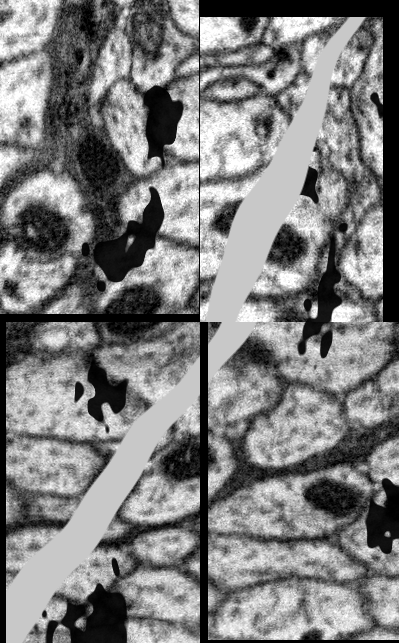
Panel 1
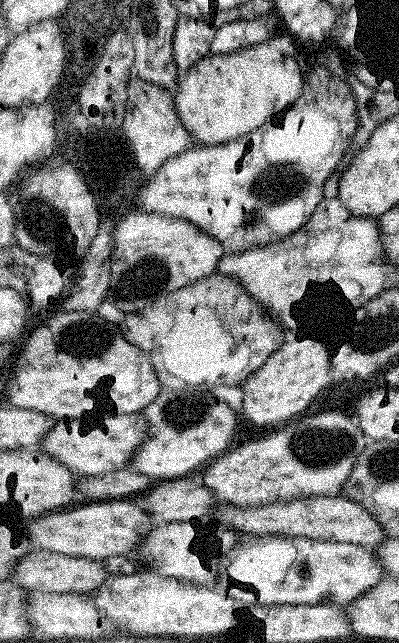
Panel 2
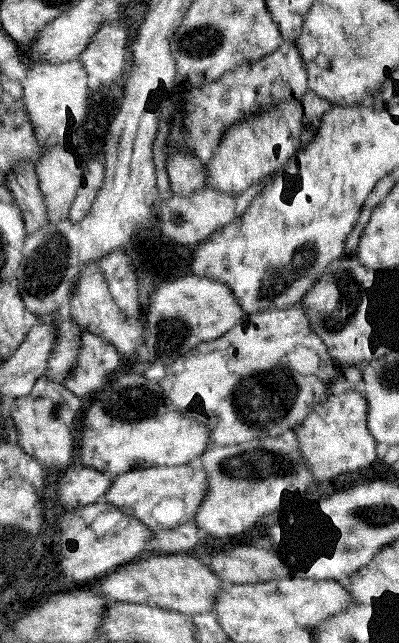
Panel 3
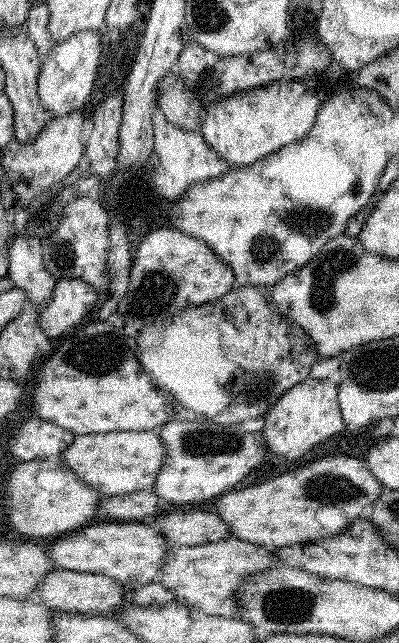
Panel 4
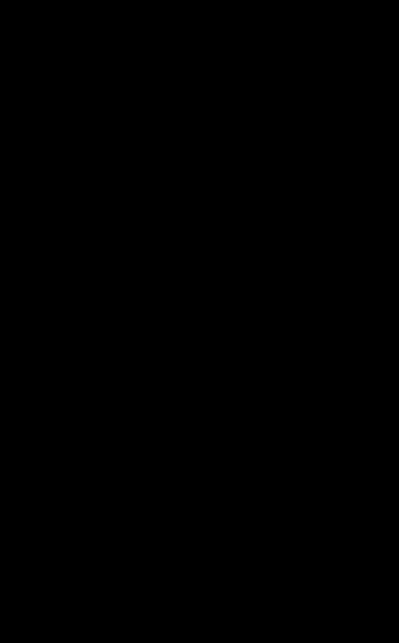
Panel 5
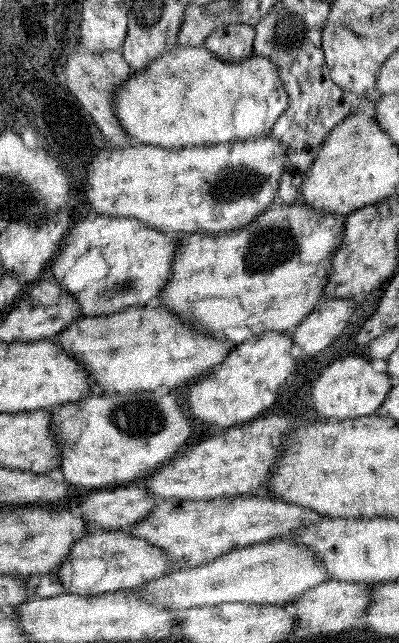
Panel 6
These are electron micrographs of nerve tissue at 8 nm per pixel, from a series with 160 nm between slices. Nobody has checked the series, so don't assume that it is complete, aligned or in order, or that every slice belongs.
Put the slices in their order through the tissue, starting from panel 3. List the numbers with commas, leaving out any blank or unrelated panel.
3, 4, 2, 1, 6

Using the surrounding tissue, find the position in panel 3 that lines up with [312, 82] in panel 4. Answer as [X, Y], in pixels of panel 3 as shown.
[291, 103]

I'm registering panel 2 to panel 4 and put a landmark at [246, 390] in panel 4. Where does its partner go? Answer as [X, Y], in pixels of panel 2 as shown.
[242, 354]

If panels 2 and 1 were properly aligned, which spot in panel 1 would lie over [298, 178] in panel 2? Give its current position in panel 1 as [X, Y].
[317, 244]

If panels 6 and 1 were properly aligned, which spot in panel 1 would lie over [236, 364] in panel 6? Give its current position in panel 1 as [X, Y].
[262, 413]

